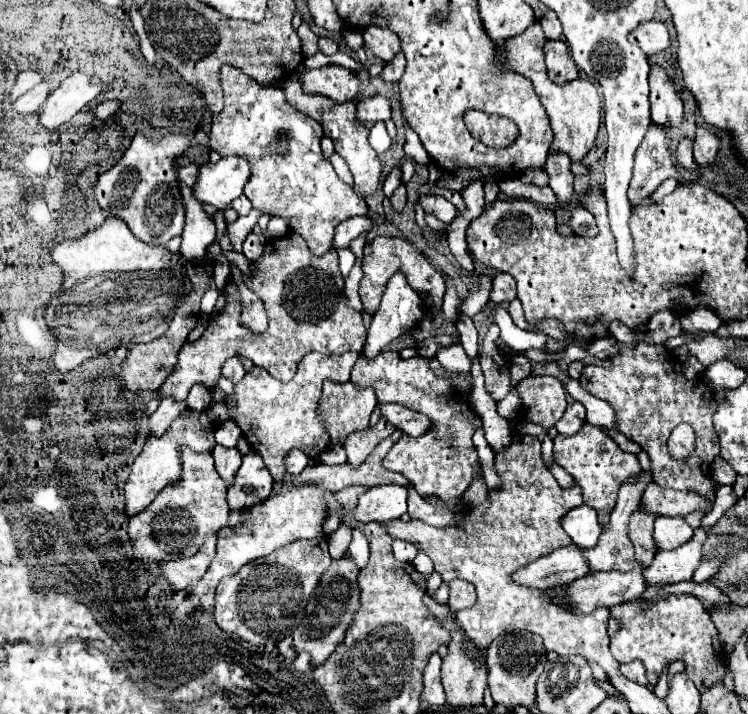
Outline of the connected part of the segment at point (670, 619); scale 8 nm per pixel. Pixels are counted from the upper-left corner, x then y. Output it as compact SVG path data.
M675 594L651 608L643 608L643 604L645 600L635 600L611 608L611 614L623 622L621 630L611 638L611 654L617 662L641 660L647 670L649 686L655 686L665 666L675 660L685 662L685 674L695 682L699 692L705 692L711 684L723 682L727 654L717 640L715 624L695 596Z

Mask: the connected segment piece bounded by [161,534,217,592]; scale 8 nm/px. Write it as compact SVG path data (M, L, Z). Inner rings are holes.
M211 534L205 538L205 546L195 556L165 562L161 566L161 574L169 582L173 592L187 590L189 586L193 586L195 582L201 580L201 576L205 574L205 570L209 568L211 560L215 556L215 542L217 542L217 536Z

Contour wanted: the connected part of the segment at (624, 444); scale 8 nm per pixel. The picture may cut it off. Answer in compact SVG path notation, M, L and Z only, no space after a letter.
M601 428L605 434L609 434L609 436L613 436L613 440L615 440L615 444L621 448L621 450L625 450L625 452L631 452L631 454L637 454L641 448L639 448L639 444L635 444L633 440L627 440L621 432L617 432L617 430L613 430L613 428Z

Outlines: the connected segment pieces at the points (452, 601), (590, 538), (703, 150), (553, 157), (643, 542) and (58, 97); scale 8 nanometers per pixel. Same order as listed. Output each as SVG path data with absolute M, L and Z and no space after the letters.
M451 580L451 594L449 594L449 606L457 612L457 610L465 610L471 608L477 600L475 596L475 588L473 584L469 584L467 580Z
M587 504L569 510L561 518L561 528L569 534L575 546L593 548L601 534L601 524L597 520L597 512Z
M699 126L697 128L697 134L695 134L695 146L693 146L693 160L699 164L699 166L707 166L715 160L715 154L717 154L717 148L719 148L719 140L709 134L707 128Z
M553 152L547 156L545 170L549 174L549 186L563 206L571 204L573 200L573 174L569 166L571 166L571 160L565 154Z
M639 508L629 522L629 538L635 546L635 558L639 564L645 564L645 568L653 562L657 552L657 546L653 544L653 520L653 514L647 514L643 508Z
M75 72L61 82L57 90L53 90L45 104L39 110L39 124L47 130L55 130L61 124L69 122L81 108L91 104L95 96L103 90L101 82L95 76L87 76L83 72Z

